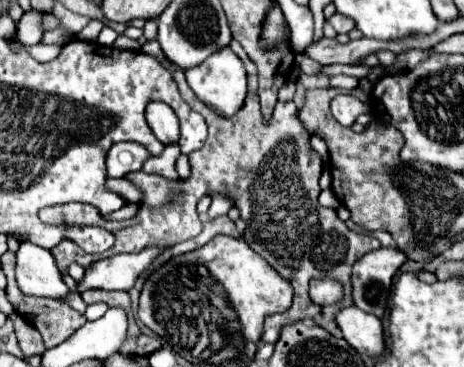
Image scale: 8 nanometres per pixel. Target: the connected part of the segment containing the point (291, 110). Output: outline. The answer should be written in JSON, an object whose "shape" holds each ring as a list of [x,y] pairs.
{"shape":[[[235,38],[231,40],[229,46],[243,60],[247,68],[247,76],[249,76],[249,92],[243,102],[243,108],[239,108],[231,118],[217,116],[211,108],[199,102],[199,98],[195,98],[193,90],[189,90],[185,82],[183,70],[165,58],[157,40],[147,40],[141,46],[145,54],[153,54],[161,60],[161,64],[175,76],[181,98],[205,118],[209,126],[209,136],[205,140],[205,146],[189,154],[189,164],[191,164],[189,180],[169,182],[163,176],[145,174],[145,172],[127,174],[127,178],[135,186],[139,186],[143,192],[139,212],[133,218],[121,221],[108,220],[96,207],[83,203],[67,203],[39,210],[39,218],[45,224],[103,226],[115,234],[115,246],[103,254],[87,254],[73,242],[61,242],[51,252],[55,254],[59,270],[67,272],[67,266],[71,262],[77,262],[85,268],[105,256],[115,256],[123,252],[135,254],[139,250],[145,250],[147,246],[173,246],[173,244],[185,242],[189,238],[195,238],[203,228],[201,218],[195,210],[197,202],[209,190],[227,192],[235,200],[235,206],[241,210],[241,218],[247,222],[247,230],[243,234],[245,242],[259,256],[267,258],[267,262],[277,270],[277,274],[283,276],[287,282],[291,282],[291,286],[295,288],[295,298],[289,312],[271,314],[265,318],[261,342],[265,340],[269,344],[275,344],[279,338],[281,326],[297,322],[301,318],[315,320],[317,326],[325,328],[335,338],[339,338],[341,330],[335,324],[335,312],[339,306],[337,304],[319,306],[311,302],[307,294],[307,286],[311,278],[339,278],[339,282],[347,282],[351,276],[353,262],[361,258],[363,254],[379,248],[379,242],[367,234],[349,230],[347,224],[337,216],[333,208],[323,208],[319,204],[317,196],[321,192],[319,178],[323,170],[323,160],[309,144],[311,134],[305,130],[303,122],[299,122],[295,102],[277,102],[271,122],[265,124],[259,110],[257,68]]]}

